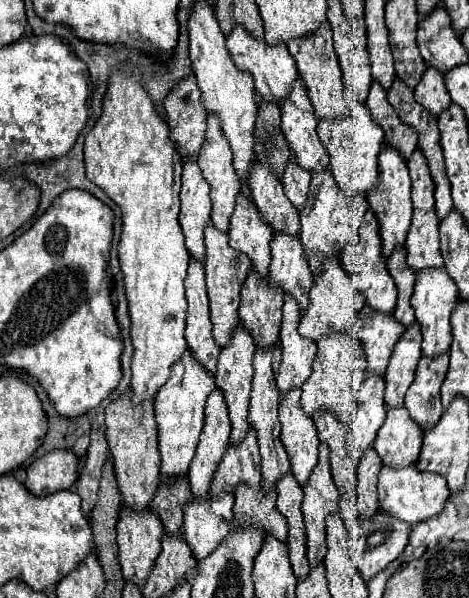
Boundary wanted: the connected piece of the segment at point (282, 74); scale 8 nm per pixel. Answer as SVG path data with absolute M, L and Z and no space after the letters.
M236 28L232 30L232 34L226 38L226 48L232 56L232 60L236 62L236 66L244 72L250 72L252 78L254 78L254 84L256 84L256 94L266 100L266 102L274 102L274 104L282 104L286 98L288 98L288 92L298 76L296 72L296 64L294 64L294 58L290 56L286 44L276 44L276 46L270 46L266 42L260 42L256 38L250 36L250 32L246 32L244 28Z

